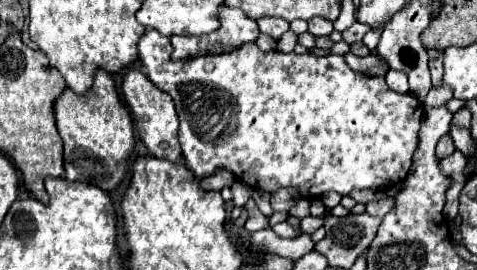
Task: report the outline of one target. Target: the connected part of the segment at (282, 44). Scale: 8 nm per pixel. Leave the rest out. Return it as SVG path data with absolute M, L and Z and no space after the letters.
M293 31L283 33L283 37L277 41L277 49L283 51L283 53L291 53L295 45L297 45L297 35Z

